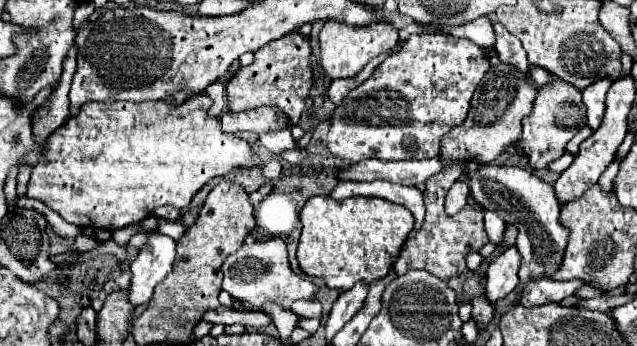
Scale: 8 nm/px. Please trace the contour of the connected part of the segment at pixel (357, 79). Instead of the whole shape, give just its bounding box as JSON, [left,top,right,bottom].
[327,54,387,106]

